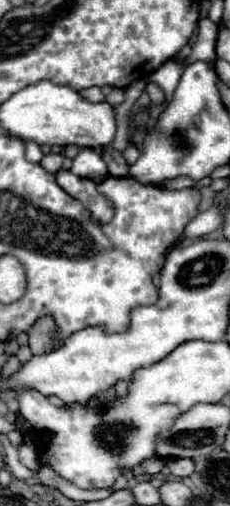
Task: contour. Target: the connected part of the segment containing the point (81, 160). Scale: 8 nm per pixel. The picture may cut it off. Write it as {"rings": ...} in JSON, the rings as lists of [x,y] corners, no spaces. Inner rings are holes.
{"rings":[[[83,149],[83,151],[73,159],[71,171],[77,173],[79,177],[87,177],[87,179],[97,181],[97,183],[109,175],[103,157],[101,157],[95,149]]]}

